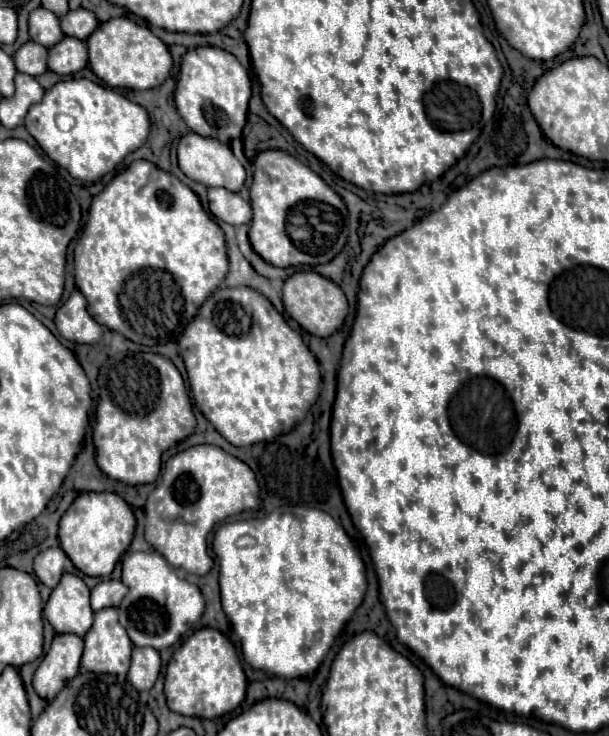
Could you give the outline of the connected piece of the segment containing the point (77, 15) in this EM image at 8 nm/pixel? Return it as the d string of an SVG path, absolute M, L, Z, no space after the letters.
M78 8L78 10L70 10L68 14L64 14L60 18L60 26L66 36L86 40L94 32L94 28L98 26L98 20L96 20L94 12Z

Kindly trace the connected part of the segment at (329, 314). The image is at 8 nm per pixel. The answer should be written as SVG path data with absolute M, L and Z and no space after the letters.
M296 272L294 276L290 276L282 288L282 302L286 314L292 320L296 320L306 332L320 338L328 338L330 334L334 334L348 314L348 300L344 292L332 280L316 272Z

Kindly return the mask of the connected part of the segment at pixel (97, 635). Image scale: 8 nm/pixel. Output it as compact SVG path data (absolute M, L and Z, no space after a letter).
M104 608L104 612L94 614L94 624L84 636L84 654L82 654L82 668L88 672L108 672L108 674L126 674L128 672L128 660L132 652L132 642L128 640L128 634L118 622L118 610L116 608Z

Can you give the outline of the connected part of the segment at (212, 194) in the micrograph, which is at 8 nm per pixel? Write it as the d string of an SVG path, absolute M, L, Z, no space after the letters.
M208 188L208 202L210 212L230 226L242 226L252 220L250 204L236 192L228 192L226 188Z

